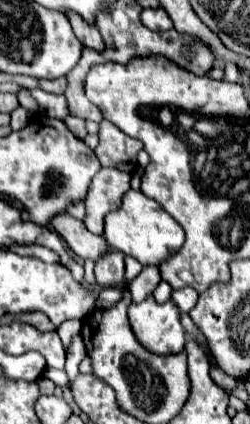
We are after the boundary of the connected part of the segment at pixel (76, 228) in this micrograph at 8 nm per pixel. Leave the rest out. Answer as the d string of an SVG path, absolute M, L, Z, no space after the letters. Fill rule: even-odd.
M59 213L57 217L53 217L49 227L53 227L53 231L57 231L65 239L65 243L83 259L89 257L95 261L101 253L109 251L109 245L103 237L87 231L83 221L71 217L69 213Z

